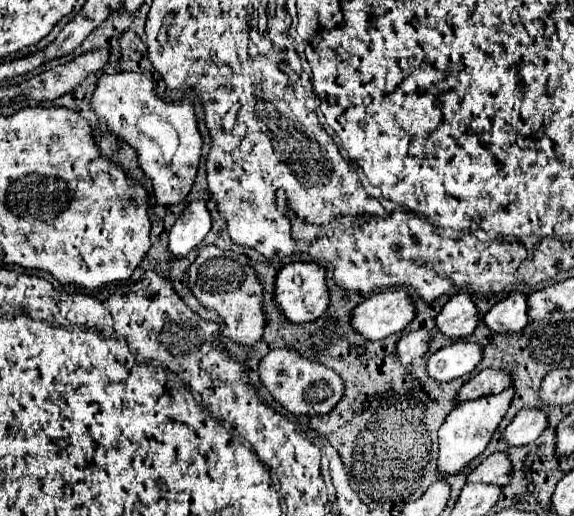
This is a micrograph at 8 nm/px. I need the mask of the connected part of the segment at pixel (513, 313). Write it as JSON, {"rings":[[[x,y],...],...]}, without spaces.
{"rings":[[[512,292],[508,298],[504,298],[498,304],[494,304],[486,312],[484,324],[492,332],[496,332],[496,334],[520,332],[528,324],[528,316],[526,316],[526,296],[522,292]]]}

